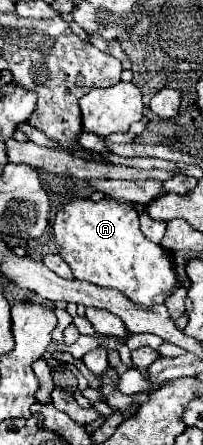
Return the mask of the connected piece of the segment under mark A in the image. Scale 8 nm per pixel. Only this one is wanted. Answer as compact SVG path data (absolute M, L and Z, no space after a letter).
M73 198L55 212L53 234L61 258L69 264L77 280L115 288L135 304L163 304L163 300L179 286L171 254L143 236L139 230L139 214L127 202L113 198L103 198L99 202Z

